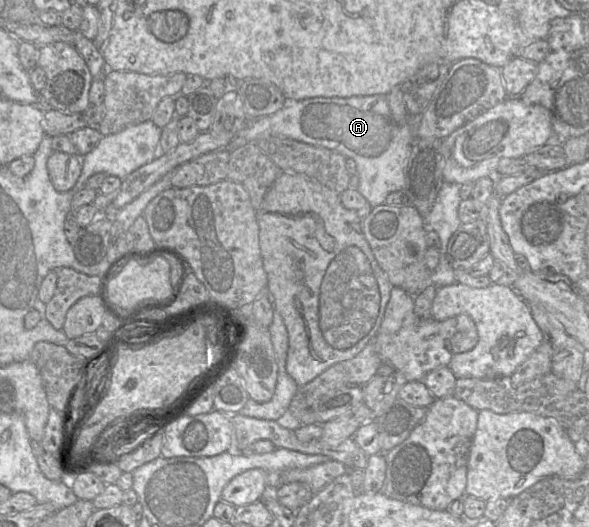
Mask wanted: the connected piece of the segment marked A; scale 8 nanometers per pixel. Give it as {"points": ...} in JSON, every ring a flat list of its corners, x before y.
{"points":[[384,94,352,97,315,97,297,102,288,102,282,109,271,115,250,120,248,125,232,138,226,149,232,151,239,146,272,136,290,138,313,146,331,149,355,161,359,176,357,190,374,208,384,204,390,193,405,190,406,167,416,141,415,130,419,116,421,114,410,115,407,123,396,123,389,108,387,95]]}

